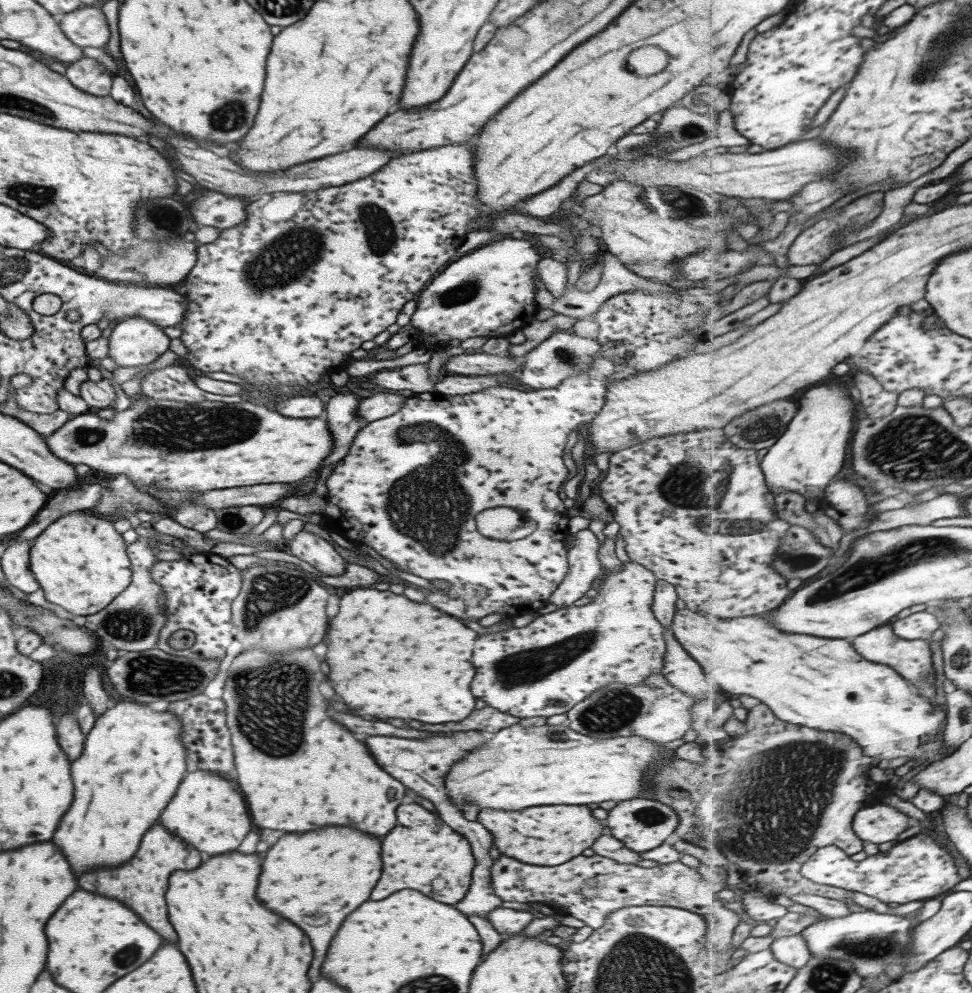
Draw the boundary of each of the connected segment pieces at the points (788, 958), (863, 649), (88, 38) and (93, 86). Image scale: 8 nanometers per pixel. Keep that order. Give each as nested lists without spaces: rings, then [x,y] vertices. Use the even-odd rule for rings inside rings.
[[[802,934],[775,939],[770,949],[775,954],[775,959],[797,969],[803,968],[812,959],[809,945]]]
[[[890,624],[881,625],[881,628],[875,628],[873,632],[867,632],[867,636],[859,636],[855,640],[855,648],[859,648],[861,656],[867,656],[867,660],[877,662],[877,664],[891,664],[891,668],[897,673],[901,673],[913,686],[917,692],[933,699],[937,692],[937,682],[935,668],[933,668],[933,652],[929,648],[930,642],[927,640],[905,640],[898,637],[894,628]]]
[[[98,5],[80,6],[57,17],[63,34],[79,48],[102,49],[108,42],[109,27]]]
[[[83,57],[66,65],[64,75],[80,91],[104,97],[109,94],[114,74],[97,60]]]

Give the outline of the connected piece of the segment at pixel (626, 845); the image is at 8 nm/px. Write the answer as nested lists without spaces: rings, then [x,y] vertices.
[[[647,796],[647,798],[633,798],[618,802],[608,810],[603,823],[606,832],[615,840],[620,840],[624,851],[632,850],[641,853],[659,846],[671,832],[674,832],[675,827],[678,825],[678,816],[669,805]]]

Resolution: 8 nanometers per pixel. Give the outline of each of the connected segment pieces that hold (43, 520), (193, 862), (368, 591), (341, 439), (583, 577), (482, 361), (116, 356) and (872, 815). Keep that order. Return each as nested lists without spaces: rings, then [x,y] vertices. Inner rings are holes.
[[[80,483],[77,490],[65,490],[55,494],[35,516],[35,520],[23,528],[21,532],[17,532],[19,538],[23,540],[33,540],[41,530],[45,530],[53,520],[57,520],[59,516],[73,512],[73,510],[86,510],[93,508],[99,502],[102,493],[102,485],[94,483],[86,485]]]
[[[155,822],[143,834],[139,848],[135,852],[135,856],[131,856],[131,860],[127,860],[115,868],[99,868],[99,870],[85,872],[83,876],[79,876],[77,886],[87,892],[95,892],[95,894],[103,894],[103,896],[111,896],[111,898],[119,900],[121,904],[135,910],[135,914],[147,926],[151,926],[157,934],[161,934],[163,940],[175,942],[177,936],[175,936],[171,924],[167,922],[165,902],[163,902],[163,892],[167,888],[167,876],[173,870],[197,868],[199,860],[201,858],[199,858],[199,852],[195,852],[195,848],[187,848],[187,844],[183,844],[183,840],[177,840],[177,838],[173,840],[173,836],[163,828],[163,824]]]
[[[371,586],[353,588],[340,597],[338,604],[339,610],[331,618],[329,628],[327,628],[329,648],[327,648],[327,654],[325,654],[325,662],[329,664],[329,680],[333,682],[335,694],[339,694],[343,698],[343,702],[349,706],[349,710],[353,714],[357,714],[357,716],[369,714],[369,716],[377,716],[377,718],[383,718],[383,720],[387,720],[387,718],[401,718],[401,720],[409,718],[409,720],[419,720],[419,722],[427,722],[427,724],[459,722],[459,720],[467,718],[467,714],[473,710],[473,704],[475,704],[475,698],[469,692],[469,682],[475,674],[475,668],[469,662],[471,660],[471,648],[473,648],[473,642],[475,642],[475,632],[471,632],[467,626],[463,626],[457,618],[453,618],[445,612],[439,612],[425,602],[419,602],[419,604],[411,602],[402,594],[389,592],[389,589],[380,591]]]
[[[335,394],[324,406],[323,419],[334,439],[331,454],[327,455],[321,466],[343,459],[349,452],[357,431],[368,424],[355,412],[361,400],[355,394]]]
[[[588,528],[573,535],[572,545],[566,551],[568,569],[564,579],[547,600],[558,606],[558,609],[573,606],[573,602],[591,588],[593,578],[603,572],[603,566],[596,557],[597,538]]]
[[[474,351],[449,356],[442,367],[449,374],[465,376],[489,376],[503,373],[513,377],[519,374],[520,370],[513,358],[507,354],[499,356]]]
[[[131,317],[115,323],[108,336],[108,356],[113,358],[116,367],[138,367],[148,365],[169,350],[169,338],[160,326],[141,317]]]
[[[872,802],[871,806],[862,808],[855,816],[854,831],[865,843],[885,844],[899,838],[915,820],[893,806],[881,806]]]

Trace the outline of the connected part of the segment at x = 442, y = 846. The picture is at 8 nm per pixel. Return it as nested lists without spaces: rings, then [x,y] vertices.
[[[443,822],[419,824],[411,828],[397,824],[381,840],[383,870],[369,900],[381,900],[387,894],[393,894],[403,888],[411,888],[443,904],[453,904],[465,897],[475,863],[467,840],[457,832],[453,832],[449,826],[445,826]]]

